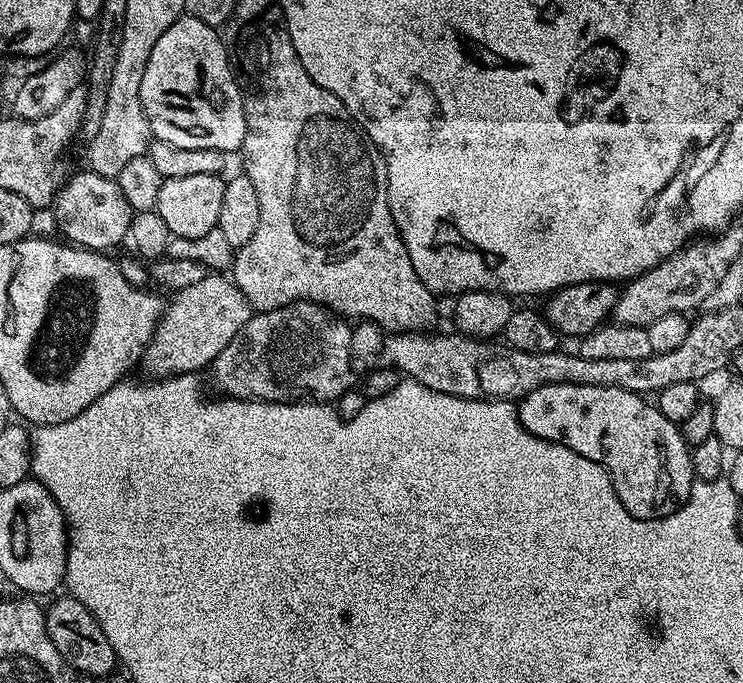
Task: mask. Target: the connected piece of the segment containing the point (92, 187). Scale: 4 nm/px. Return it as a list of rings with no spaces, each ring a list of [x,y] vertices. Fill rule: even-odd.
[[[91,170],[83,171],[69,179],[54,201],[56,224],[64,231],[63,239],[92,250],[108,250],[104,248],[125,243],[133,213],[122,199],[122,190],[115,179],[100,176]]]

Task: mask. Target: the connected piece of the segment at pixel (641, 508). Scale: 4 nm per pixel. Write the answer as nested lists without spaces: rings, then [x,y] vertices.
[[[547,384],[538,386],[518,404],[520,424],[531,436],[539,440],[549,440],[561,444],[590,462],[603,464],[607,470],[617,498],[634,518],[639,520],[661,520],[663,516],[674,514],[688,501],[694,483],[692,453],[690,445],[684,441],[679,427],[667,420],[656,409],[655,403],[648,404],[643,395],[627,392],[621,388],[606,386],[586,386],[585,384]]]

